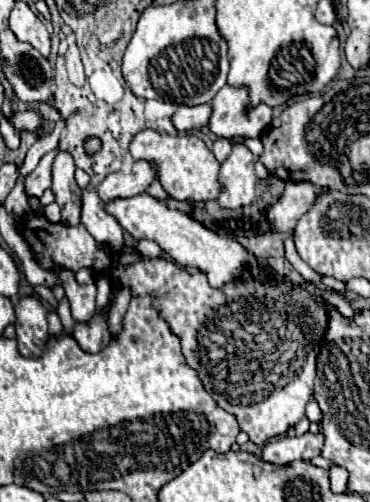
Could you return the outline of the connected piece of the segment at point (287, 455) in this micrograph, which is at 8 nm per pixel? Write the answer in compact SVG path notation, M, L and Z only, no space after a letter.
M303 434L303 436L285 436L281 440L269 442L261 450L261 460L271 464L291 464L295 460L311 460L321 454L323 434Z

